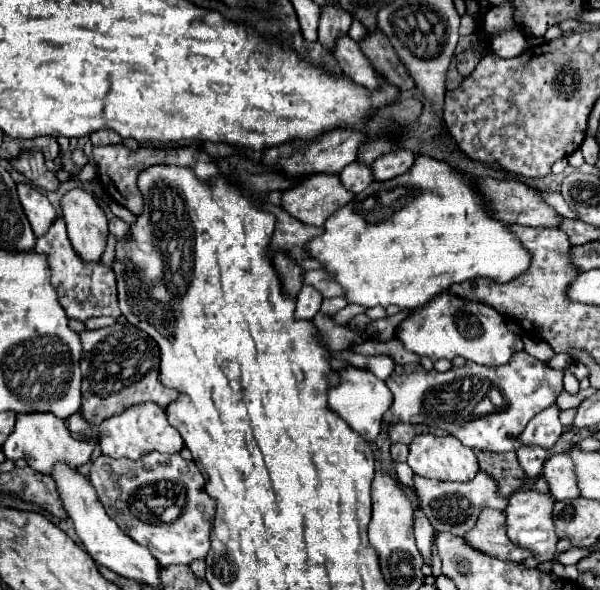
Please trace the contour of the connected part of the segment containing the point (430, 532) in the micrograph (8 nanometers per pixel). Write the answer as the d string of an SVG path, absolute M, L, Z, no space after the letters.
M422 509L416 511L414 515L414 535L416 535L416 545L424 557L424 563L430 565L430 549L432 549L432 537L434 537L434 529L430 527L426 515L422 513Z

